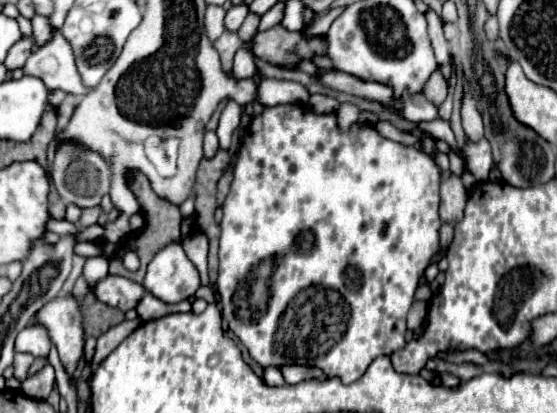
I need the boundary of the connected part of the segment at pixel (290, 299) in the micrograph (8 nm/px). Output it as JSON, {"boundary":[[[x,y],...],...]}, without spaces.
{"boundary":[[[278,105],[264,109],[260,115],[252,117],[246,135],[242,139],[242,149],[236,157],[234,179],[224,201],[224,215],[220,221],[220,273],[218,273],[218,293],[222,297],[222,317],[228,329],[240,339],[248,349],[250,357],[266,367],[284,365],[308,365],[324,371],[326,377],[340,377],[342,383],[354,383],[364,375],[368,365],[378,355],[392,355],[406,345],[406,313],[412,305],[420,277],[432,257],[440,251],[438,231],[438,195],[440,169],[436,163],[416,147],[406,147],[384,139],[374,127],[362,127],[354,123],[348,131],[340,133],[336,127],[336,115],[312,113],[306,105]]]}

